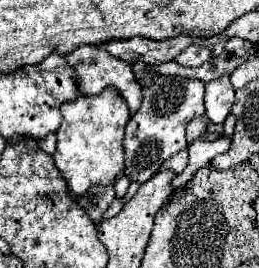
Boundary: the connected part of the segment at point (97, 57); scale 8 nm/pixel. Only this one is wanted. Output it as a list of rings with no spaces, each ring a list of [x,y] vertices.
[[[81,45],[81,47],[77,47],[69,55],[65,55],[65,61],[75,69],[75,77],[77,77],[77,85],[79,85],[79,93],[81,95],[97,95],[107,85],[115,85],[119,89],[119,93],[123,95],[123,99],[127,101],[129,111],[135,113],[139,109],[143,93],[141,93],[141,85],[135,81],[135,75],[131,71],[131,63],[117,61],[117,57],[109,55],[101,47],[93,47],[93,45]]]

